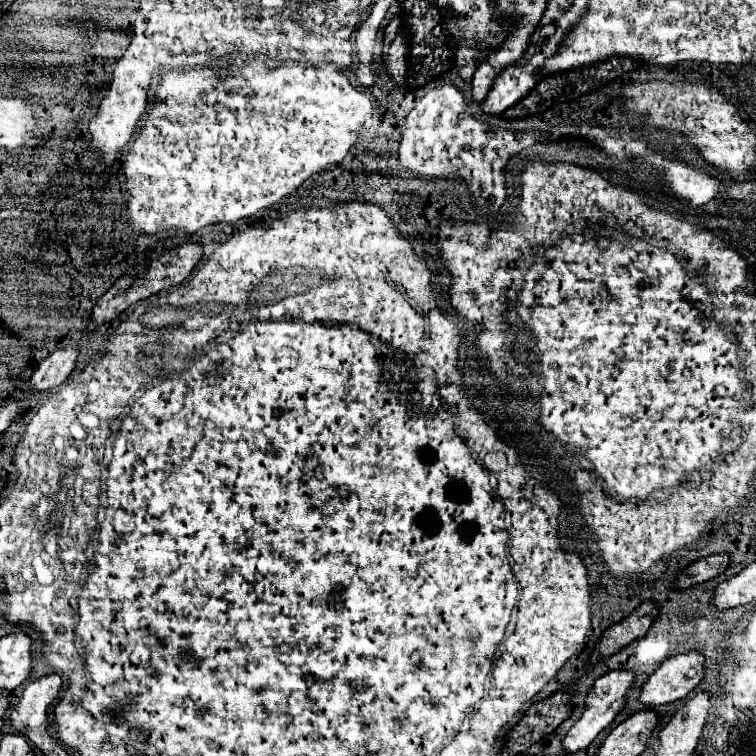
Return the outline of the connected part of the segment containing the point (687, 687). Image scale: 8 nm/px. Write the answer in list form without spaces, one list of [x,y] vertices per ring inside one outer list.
[[[697,650],[667,658],[645,682],[641,702],[647,708],[659,708],[667,702],[685,698],[705,672],[705,656]]]

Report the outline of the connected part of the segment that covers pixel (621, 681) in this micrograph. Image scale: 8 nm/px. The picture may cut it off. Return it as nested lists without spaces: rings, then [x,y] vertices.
[[[613,670],[613,672],[605,674],[605,676],[601,676],[599,680],[595,680],[595,686],[593,686],[593,690],[589,692],[589,696],[585,700],[587,708],[585,708],[583,716],[579,718],[579,722],[563,738],[563,748],[567,752],[583,750],[583,748],[587,748],[599,736],[599,732],[603,732],[609,724],[613,724],[615,718],[625,708],[625,692],[629,692],[633,688],[633,682],[635,682],[635,674],[627,672],[627,670]]]

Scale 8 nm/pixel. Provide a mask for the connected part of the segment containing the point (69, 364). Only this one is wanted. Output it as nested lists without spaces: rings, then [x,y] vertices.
[[[65,346],[49,354],[41,364],[37,364],[31,378],[31,390],[51,390],[61,384],[75,368],[77,356],[79,346]]]

